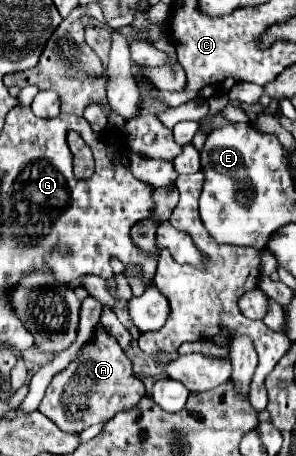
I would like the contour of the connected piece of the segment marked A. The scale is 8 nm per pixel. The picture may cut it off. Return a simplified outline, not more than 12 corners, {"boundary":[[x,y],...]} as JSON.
{"boundary":[[98,324],[38,410],[78,434],[146,388]]}

